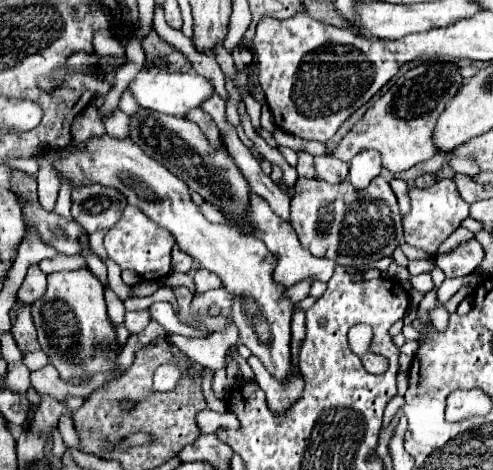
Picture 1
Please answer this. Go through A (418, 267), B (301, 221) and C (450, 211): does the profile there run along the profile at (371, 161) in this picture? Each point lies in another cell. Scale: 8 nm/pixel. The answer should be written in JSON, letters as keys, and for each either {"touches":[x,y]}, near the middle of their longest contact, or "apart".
{"A":"apart","B":{"touches":[364,187]},"C":"apart"}

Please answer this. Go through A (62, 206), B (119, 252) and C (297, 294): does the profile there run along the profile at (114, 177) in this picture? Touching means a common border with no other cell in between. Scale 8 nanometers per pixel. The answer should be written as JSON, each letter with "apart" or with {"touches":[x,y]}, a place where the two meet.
{"A":{"touches":[69,180]},"B":{"touches":[154,221]},"C":{"touches":[286,298]}}

